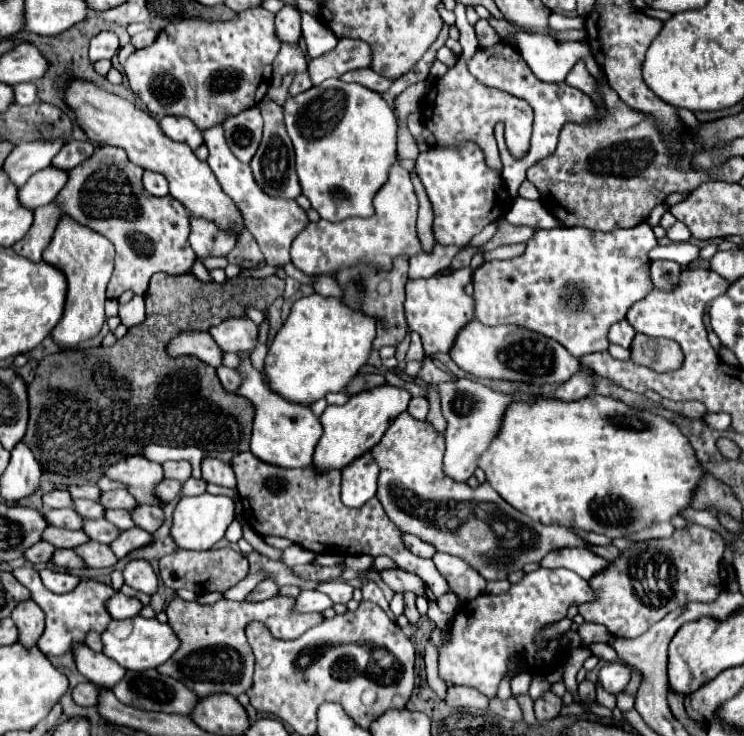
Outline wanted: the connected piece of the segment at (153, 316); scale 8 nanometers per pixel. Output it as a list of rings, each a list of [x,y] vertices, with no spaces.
[[[156,273],[146,293],[144,323],[130,327],[114,347],[58,351],[44,357],[38,363],[34,381],[28,385],[30,421],[24,435],[24,443],[30,445],[36,461],[46,471],[56,475],[96,483],[110,465],[120,461],[120,457],[136,455],[152,443],[172,447],[196,445],[206,451],[248,451],[252,421],[256,415],[252,401],[224,391],[216,369],[200,359],[190,355],[170,357],[168,343],[182,331],[208,331],[212,325],[218,325],[230,317],[246,317],[248,307],[266,311],[274,299],[284,293],[284,281],[276,275],[270,275],[266,277],[266,289],[262,285],[264,281],[254,277],[228,279],[226,285],[206,285],[194,275],[172,277],[166,273]]]

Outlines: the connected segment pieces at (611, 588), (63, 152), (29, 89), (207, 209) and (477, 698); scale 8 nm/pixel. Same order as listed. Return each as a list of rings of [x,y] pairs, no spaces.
[[[690,525],[676,529],[670,539],[656,539],[648,543],[636,543],[624,551],[608,573],[592,577],[590,587],[594,601],[580,605],[580,615],[590,623],[604,625],[614,637],[634,639],[650,629],[656,621],[670,611],[690,603],[712,603],[726,589],[720,579],[720,563],[724,555],[724,541],[712,529],[702,525]]]
[[[68,141],[68,145],[64,145],[60,149],[60,153],[52,159],[52,167],[68,171],[68,169],[80,165],[92,153],[94,153],[94,145],[90,141]]]
[[[20,83],[14,87],[14,97],[18,105],[38,103],[38,87],[34,83]]]
[[[72,81],[68,85],[66,103],[76,111],[78,123],[82,125],[90,141],[100,145],[122,147],[128,153],[128,159],[132,163],[140,165],[142,169],[162,173],[170,183],[170,195],[178,199],[192,217],[208,219],[220,225],[220,229],[232,229],[232,233],[242,235],[244,219],[240,215],[240,209],[224,193],[222,185],[218,183],[208,163],[200,161],[188,145],[168,139],[162,133],[162,129],[156,125],[154,117],[150,117],[146,111],[138,109],[130,101],[116,97],[112,93],[106,93],[104,89],[86,81]]]
[[[452,685],[446,691],[446,703],[450,707],[476,707],[476,709],[486,709],[488,707],[488,697],[478,693],[474,687],[466,685]]]

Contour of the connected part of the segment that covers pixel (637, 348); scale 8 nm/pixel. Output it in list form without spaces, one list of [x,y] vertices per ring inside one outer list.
[[[636,333],[630,345],[630,353],[634,363],[646,365],[654,371],[672,371],[684,363],[684,353],[676,341],[664,337],[648,337],[644,333]]]

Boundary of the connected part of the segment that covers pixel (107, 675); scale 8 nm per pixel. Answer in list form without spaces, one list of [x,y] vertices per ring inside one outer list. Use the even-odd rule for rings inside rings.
[[[76,645],[74,659],[76,659],[78,671],[88,681],[104,689],[112,689],[126,675],[126,669],[116,665],[116,661],[108,659],[104,653],[94,653],[86,645]]]

